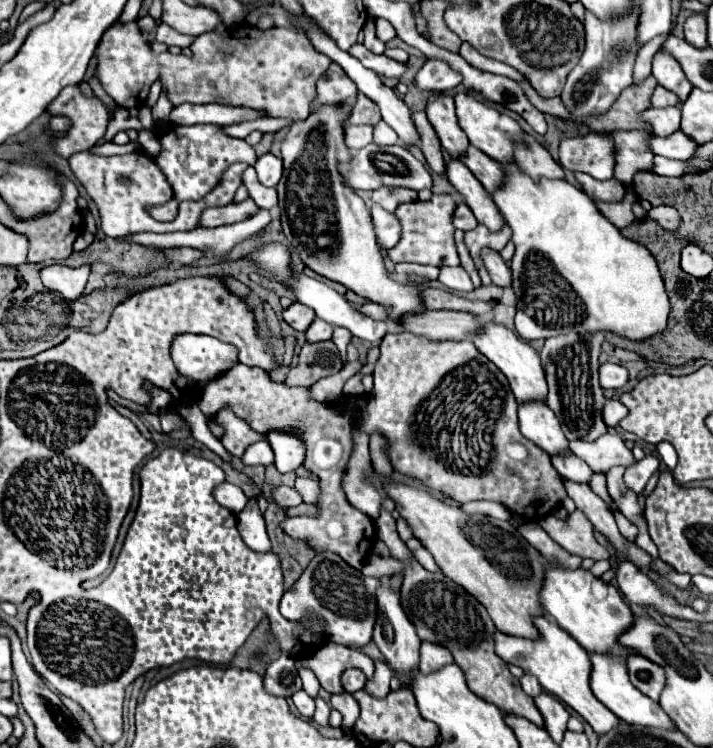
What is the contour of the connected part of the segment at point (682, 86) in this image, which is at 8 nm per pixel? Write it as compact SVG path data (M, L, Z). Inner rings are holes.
M658 52L654 56L652 62L652 76L658 80L660 86L664 86L666 90L674 92L680 102L678 106L682 106L682 102L688 98L688 94L692 92L692 84L686 80L686 76L682 74L682 68L678 66L678 62L674 62L666 52Z

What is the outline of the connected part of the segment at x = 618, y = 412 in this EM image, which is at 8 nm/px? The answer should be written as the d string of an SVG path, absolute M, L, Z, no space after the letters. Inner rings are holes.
M608 400L604 404L604 410L602 410L602 418L606 422L606 426L618 426L618 422L626 416L628 408L624 404L620 404L620 400Z

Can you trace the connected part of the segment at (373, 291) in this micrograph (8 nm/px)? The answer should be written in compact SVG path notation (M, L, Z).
M348 102L324 104L306 120L296 120L292 124L282 144L284 174L276 186L282 228L288 244L307 267L372 302L390 306L388 316L398 322L402 314L420 312L424 306L416 288L398 284L388 276L374 238L370 210L352 188L346 188L346 180L342 180L342 174L338 172L338 164L346 164L352 156L344 142L344 124L350 112L352 104Z

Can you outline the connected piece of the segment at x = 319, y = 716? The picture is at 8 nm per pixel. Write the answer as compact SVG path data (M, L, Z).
M316 696L316 712L314 712L314 718L312 718L312 720L314 720L318 726L330 728L328 718L330 718L330 706L328 706L320 696Z

